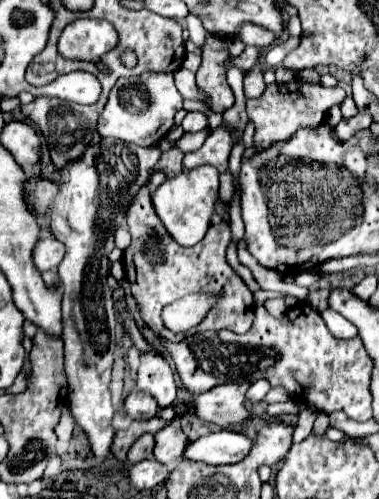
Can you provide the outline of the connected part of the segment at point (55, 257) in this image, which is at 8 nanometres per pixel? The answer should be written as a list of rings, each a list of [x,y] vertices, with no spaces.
[[[41,239],[41,241],[37,241],[37,245],[33,249],[35,269],[39,273],[49,271],[49,269],[57,269],[63,255],[65,255],[63,243],[59,243],[57,239]]]

